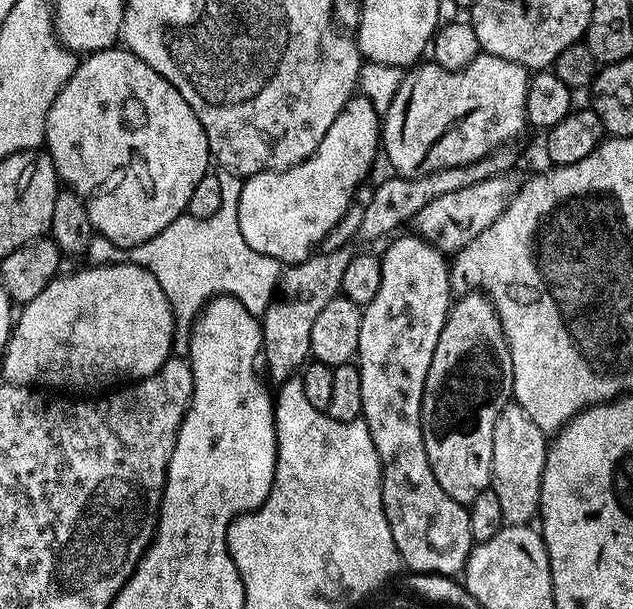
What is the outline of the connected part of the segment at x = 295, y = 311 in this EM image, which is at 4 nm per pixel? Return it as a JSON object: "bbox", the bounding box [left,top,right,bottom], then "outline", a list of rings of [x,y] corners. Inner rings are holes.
{"bbox":[262,246,353,383],"outline":[[[340,246],[329,254],[324,253],[320,252],[301,262],[291,263],[281,273],[270,304],[264,309],[262,362],[263,365],[268,365],[267,377],[272,377],[273,383],[285,382],[309,361],[312,352],[310,331],[314,329],[314,323],[318,321],[322,308],[326,308],[326,304],[330,304],[330,300],[334,300],[340,294],[342,275],[350,264],[353,251]]]}

